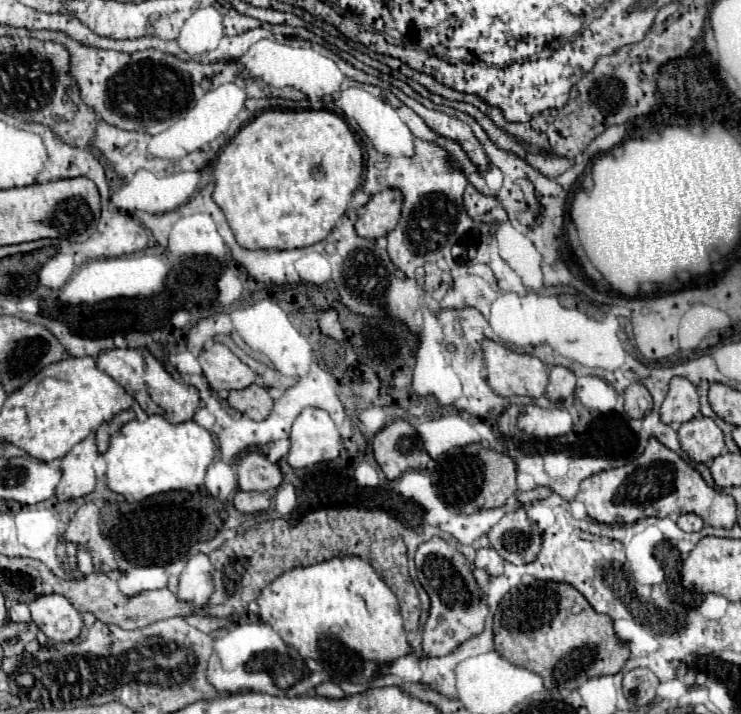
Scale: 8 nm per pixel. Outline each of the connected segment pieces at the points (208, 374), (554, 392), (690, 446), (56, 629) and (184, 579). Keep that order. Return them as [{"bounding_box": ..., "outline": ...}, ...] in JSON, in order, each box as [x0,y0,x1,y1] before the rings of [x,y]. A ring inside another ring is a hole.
[{"bounding_box":[198,343,256,391],"outline":[[[214,343],[206,347],[198,355],[198,359],[202,365],[204,377],[208,379],[214,391],[246,389],[256,381],[256,373],[222,343]]]},{"bounding_box":[548,365,576,401],"outline":[[[554,365],[550,369],[550,383],[548,383],[548,399],[550,401],[564,401],[568,397],[574,395],[576,389],[576,375],[572,369],[562,367],[562,365]]]},{"bounding_box":[678,417,724,461],"outline":[[[694,417],[680,425],[678,439],[694,461],[710,461],[724,451],[724,433],[710,417]]]},{"bounding_box":[30,595,82,643],"outline":[[[40,595],[30,601],[32,621],[54,643],[66,643],[78,637],[82,629],[80,613],[62,595]]]},{"bounding_box":[178,553,214,605],"outline":[[[206,553],[192,555],[184,571],[180,573],[178,597],[204,605],[212,595],[212,589],[208,589],[208,575],[212,573],[214,573],[214,565]]]}]

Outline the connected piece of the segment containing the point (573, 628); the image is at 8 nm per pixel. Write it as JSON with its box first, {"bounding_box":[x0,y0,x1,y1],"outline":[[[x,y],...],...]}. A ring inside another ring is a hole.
{"bounding_box":[494,579,630,689],"outline":[[[530,579],[520,583],[512,589],[506,599],[500,603],[494,615],[494,637],[496,637],[496,651],[502,653],[512,663],[520,663],[530,671],[536,671],[544,677],[544,685],[548,689],[578,689],[582,681],[594,675],[614,675],[622,671],[624,663],[630,657],[628,645],[624,645],[612,627],[612,619],[604,613],[592,609],[586,597],[572,587],[570,583],[556,583],[556,581],[538,581]]]}

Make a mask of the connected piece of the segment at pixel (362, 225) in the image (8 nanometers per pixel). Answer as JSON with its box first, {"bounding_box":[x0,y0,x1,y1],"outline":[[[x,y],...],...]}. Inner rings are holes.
{"bounding_box":[356,189,402,239],"outline":[[[384,189],[370,197],[370,201],[358,211],[356,231],[366,239],[378,239],[388,235],[402,213],[402,191],[400,189]]]}

